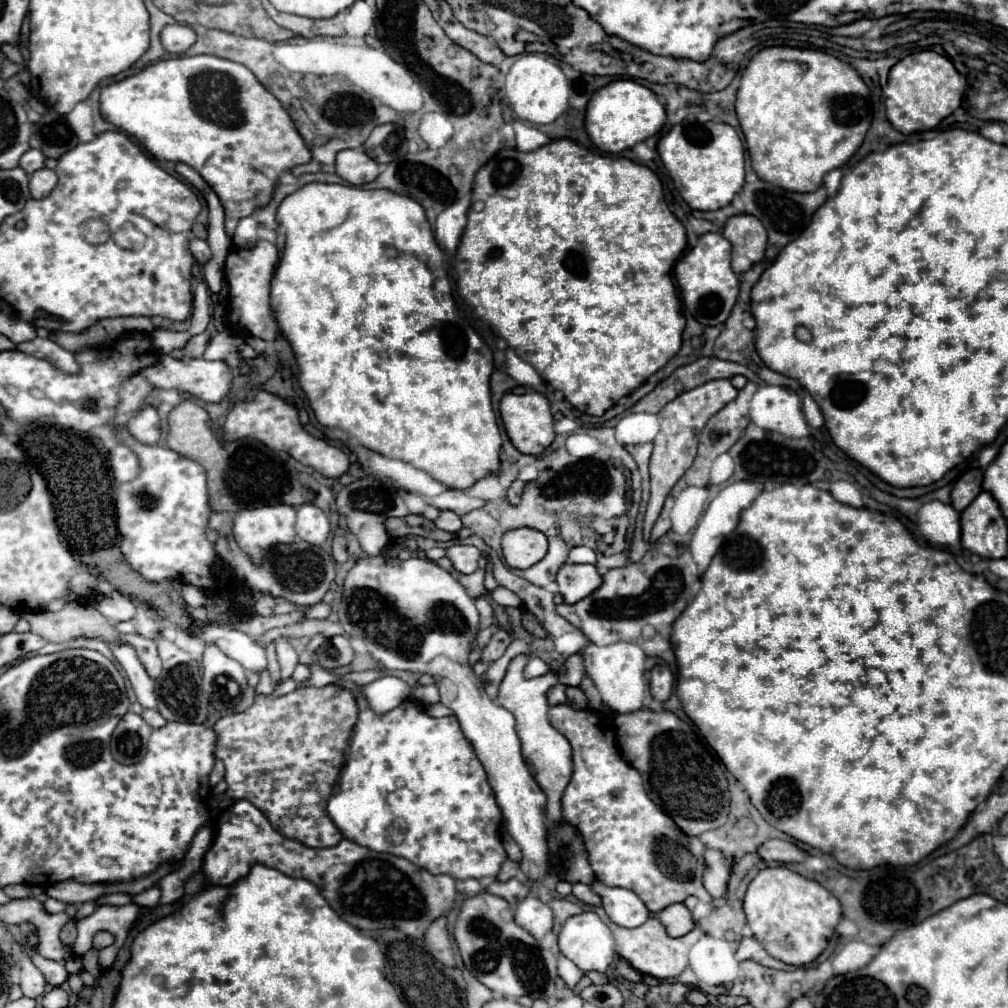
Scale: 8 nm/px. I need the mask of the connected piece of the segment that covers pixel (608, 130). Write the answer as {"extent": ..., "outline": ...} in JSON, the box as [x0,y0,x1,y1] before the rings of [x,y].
{"extent":[586,79,666,153],"outline":[[[618,79],[604,87],[600,87],[588,101],[586,107],[586,131],[592,143],[604,153],[620,153],[624,149],[634,147],[636,143],[656,135],[666,121],[664,105],[656,99],[656,95],[632,81],[632,79]]]}

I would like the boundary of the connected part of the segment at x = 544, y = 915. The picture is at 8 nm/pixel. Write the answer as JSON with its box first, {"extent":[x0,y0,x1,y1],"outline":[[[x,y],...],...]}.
{"extent":[516,897,552,939],"outline":[[[526,897],[516,907],[516,921],[526,929],[534,939],[542,939],[546,933],[552,931],[552,911],[546,903]]]}

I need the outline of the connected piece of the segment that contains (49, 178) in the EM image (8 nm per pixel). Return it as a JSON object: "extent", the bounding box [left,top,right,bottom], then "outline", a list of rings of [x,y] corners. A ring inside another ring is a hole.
{"extent":[30,167,58,199],"outline":[[[46,167],[38,169],[30,177],[30,193],[34,199],[44,199],[52,193],[56,183],[58,183],[58,177],[52,169],[46,169]]]}

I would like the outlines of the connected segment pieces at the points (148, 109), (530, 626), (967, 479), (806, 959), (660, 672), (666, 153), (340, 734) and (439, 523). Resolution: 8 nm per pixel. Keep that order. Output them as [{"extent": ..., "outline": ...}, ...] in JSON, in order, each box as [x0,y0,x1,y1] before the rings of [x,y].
[{"extent":[100,55,312,235],"outline":[[[214,55],[158,61],[134,77],[104,87],[100,91],[100,113],[106,121],[146,145],[156,159],[186,163],[196,169],[214,193],[218,193],[226,209],[226,233],[230,235],[242,217],[252,215],[254,209],[266,207],[272,201],[274,187],[278,185],[282,173],[312,161],[312,151],[298,133],[292,117],[256,79],[256,75],[240,63]]]},{"extent":[522,609,546,637],"outline":[[[522,609],[522,627],[528,633],[532,633],[534,637],[546,637],[546,631],[540,627],[540,623],[528,611],[524,611],[524,609]]]},{"extent":[952,469,982,511],"outline":[[[970,469],[966,471],[952,489],[952,505],[954,509],[962,511],[970,501],[982,491],[982,469]]]},{"extent":[744,867,842,965],"outline":[[[768,867],[762,869],[754,881],[748,885],[748,891],[744,895],[744,913],[748,919],[748,925],[756,937],[756,941],[774,957],[790,965],[808,965],[812,963],[828,945],[828,939],[834,935],[834,929],[838,921],[842,919],[842,907],[840,901],[824,889],[820,883],[810,881],[786,867]]]},{"extent":[650,665,674,703],"outline":[[[656,665],[650,675],[652,697],[662,703],[668,701],[668,697],[672,693],[672,685],[674,685],[674,677],[672,677],[672,671],[668,669],[668,665]]]},{"extent":[656,119,744,211],"outline":[[[686,119],[674,125],[658,141],[656,149],[674,181],[674,187],[692,209],[716,211],[726,207],[744,185],[744,145],[734,127],[726,123],[700,123]]]},{"extent":[214,685,358,847],"outline":[[[306,685],[282,697],[258,695],[244,713],[218,719],[214,725],[218,737],[214,755],[224,761],[228,797],[234,801],[246,799],[262,809],[284,837],[302,839],[302,843],[310,847],[338,845],[342,833],[330,833],[330,837],[302,837],[292,831],[292,823],[294,817],[328,817],[326,803],[338,781],[344,749],[356,719],[358,695],[342,685]]]},{"extent":[434,511,462,533],"outline":[[[440,511],[440,515],[438,515],[438,519],[434,521],[434,525],[436,525],[438,529],[442,529],[442,531],[456,533],[456,531],[460,531],[462,521],[460,521],[460,517],[458,517],[454,511]]]}]

